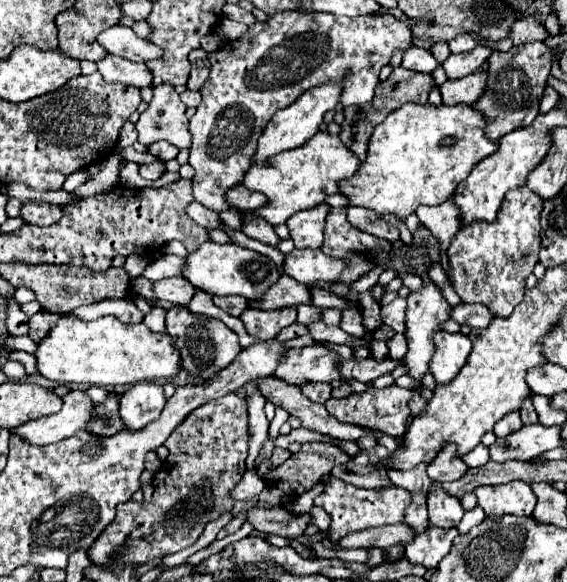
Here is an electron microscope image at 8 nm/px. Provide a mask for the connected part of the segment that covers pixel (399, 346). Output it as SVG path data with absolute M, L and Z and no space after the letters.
M397 333L393 339L389 339L387 347L389 347L389 357L395 357L395 359L403 359L403 353L407 353L407 341L401 333Z

